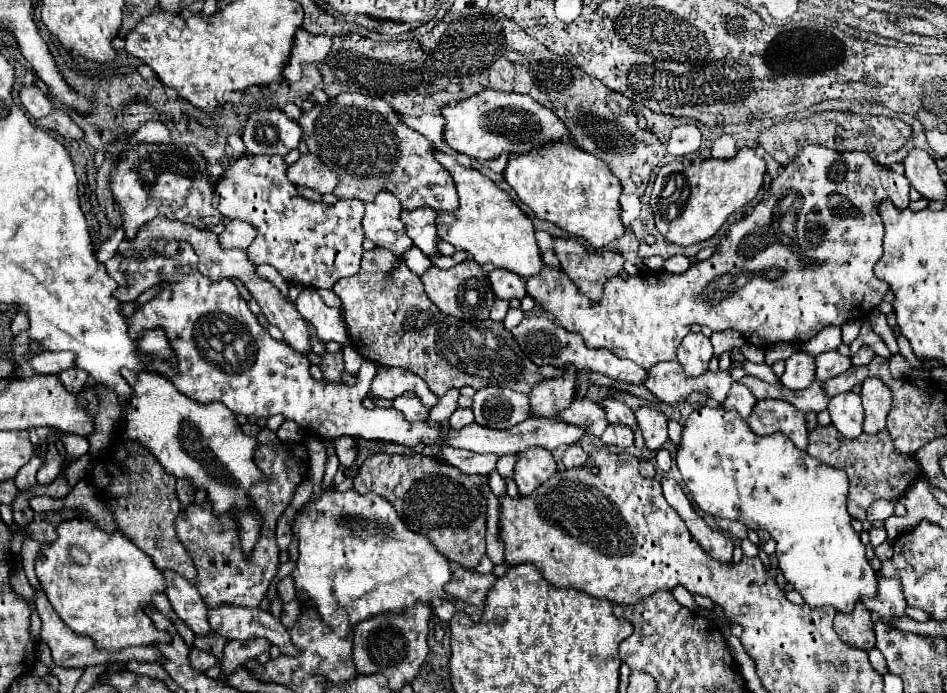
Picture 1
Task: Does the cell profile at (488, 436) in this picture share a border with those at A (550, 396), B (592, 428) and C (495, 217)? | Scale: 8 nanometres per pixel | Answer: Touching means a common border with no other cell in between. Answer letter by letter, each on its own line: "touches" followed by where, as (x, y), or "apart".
A: touches (544, 418)
B: touches (573, 425)
C: apart

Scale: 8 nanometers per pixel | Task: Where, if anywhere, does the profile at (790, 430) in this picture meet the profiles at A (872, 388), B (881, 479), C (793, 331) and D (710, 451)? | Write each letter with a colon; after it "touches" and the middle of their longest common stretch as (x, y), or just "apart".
A: apart
B: touches (807, 442)
C: apart
D: touches (775, 432)

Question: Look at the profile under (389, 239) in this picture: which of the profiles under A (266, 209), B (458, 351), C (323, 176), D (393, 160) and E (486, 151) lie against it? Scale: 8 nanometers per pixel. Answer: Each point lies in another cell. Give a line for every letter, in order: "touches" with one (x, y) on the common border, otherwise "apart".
A: touches (361, 221)
B: touches (390, 254)
C: apart
D: touches (391, 193)
E: apart

